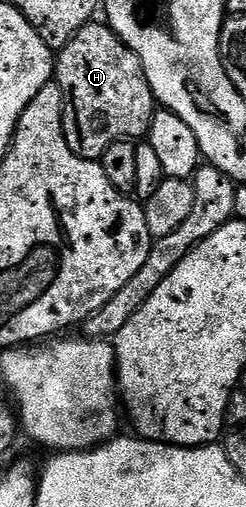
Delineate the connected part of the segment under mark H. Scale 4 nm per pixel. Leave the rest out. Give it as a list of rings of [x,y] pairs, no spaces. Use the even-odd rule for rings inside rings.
[[[97,23],[85,24],[69,39],[67,46],[56,53],[55,83],[60,86],[63,94],[59,127],[65,132],[67,146],[71,146],[79,158],[100,161],[107,146],[116,140],[128,138],[137,142],[148,133],[149,124],[153,121],[155,101],[147,82],[147,74],[137,55],[113,33],[108,23]]]

